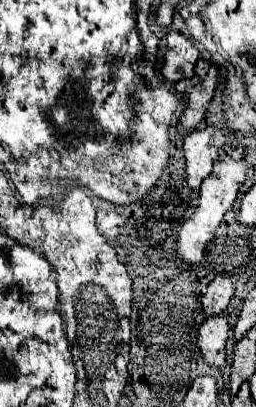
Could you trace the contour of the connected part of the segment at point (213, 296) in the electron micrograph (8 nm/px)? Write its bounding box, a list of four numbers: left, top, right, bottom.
[202,274,234,316]

